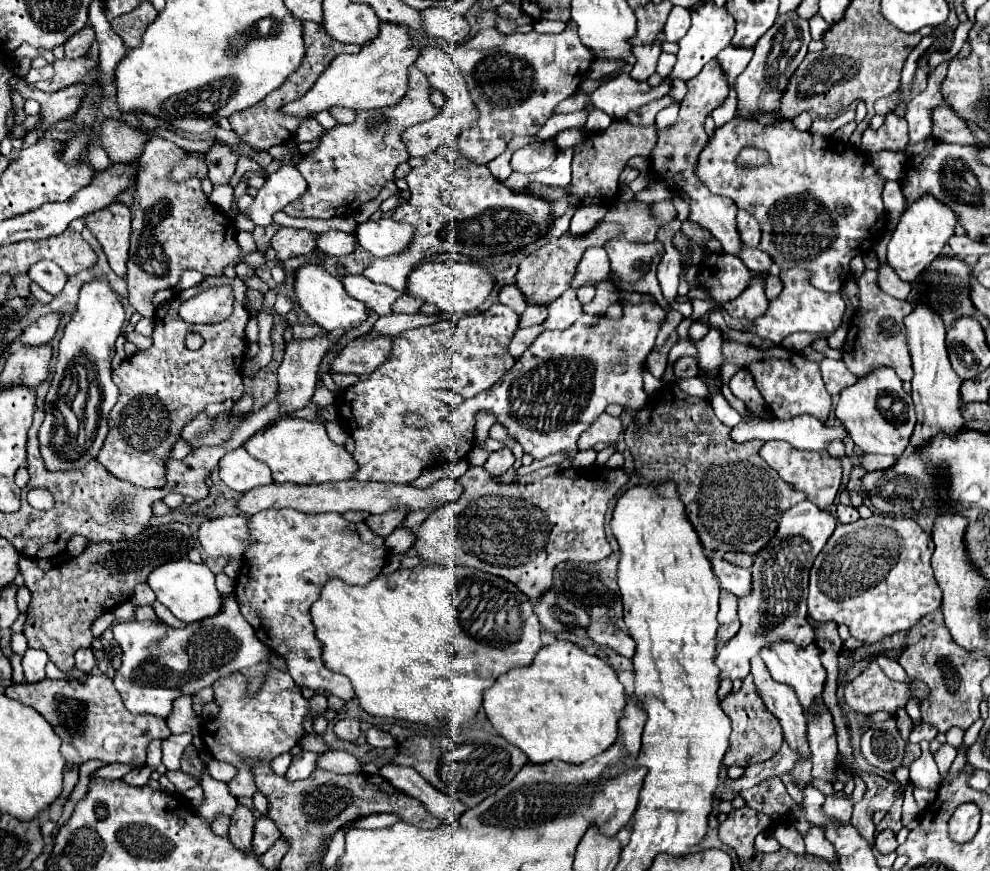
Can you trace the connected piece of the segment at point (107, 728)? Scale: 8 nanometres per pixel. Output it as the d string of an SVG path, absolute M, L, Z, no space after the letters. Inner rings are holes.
M90 676L86 684L78 680L42 680L34 684L34 694L28 694L28 706L36 708L56 728L62 738L62 754L68 764L84 764L86 760L98 758L104 764L144 764L146 748L156 738L168 738L170 728L164 718L152 714L130 714L120 702L120 694L108 676ZM56 708L58 710L52 710Z

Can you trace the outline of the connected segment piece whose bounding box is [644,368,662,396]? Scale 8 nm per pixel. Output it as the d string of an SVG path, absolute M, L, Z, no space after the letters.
M644 368L644 390L646 390L646 394L648 396L652 396L654 392L658 392L662 388L662 384L660 384L660 380L656 380L646 368Z

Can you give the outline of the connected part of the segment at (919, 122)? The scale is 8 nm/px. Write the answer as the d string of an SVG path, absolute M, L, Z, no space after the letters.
M944 60L938 68L934 68L932 74L928 76L928 88L922 94L918 94L916 98L908 100L908 104L906 104L906 120L908 120L912 144L926 142L932 136L932 110L936 106L944 104L938 88L940 88L942 76L948 70L948 62L950 60Z

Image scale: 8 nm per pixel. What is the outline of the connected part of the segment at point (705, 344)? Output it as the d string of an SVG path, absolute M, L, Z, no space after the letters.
M710 330L704 340L692 342L698 348L700 366L704 368L704 382L708 388L718 388L714 374L716 368L722 364L722 334L718 330Z

